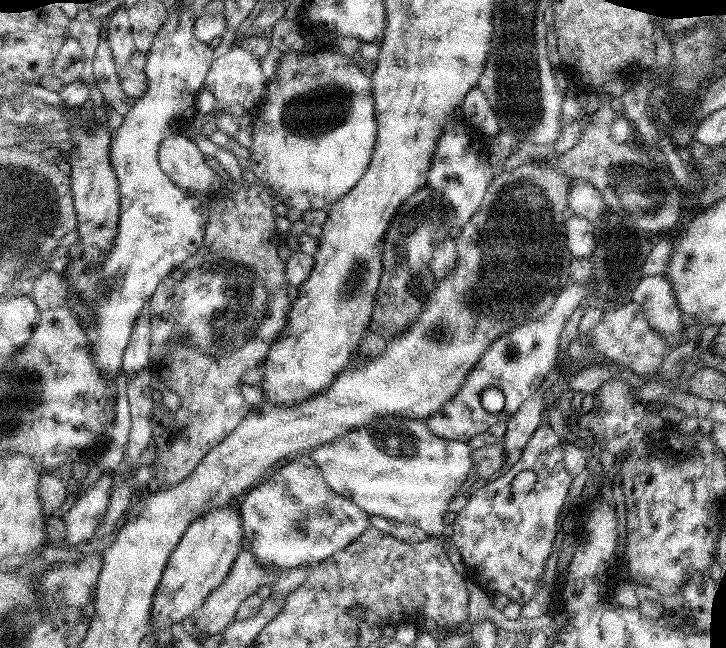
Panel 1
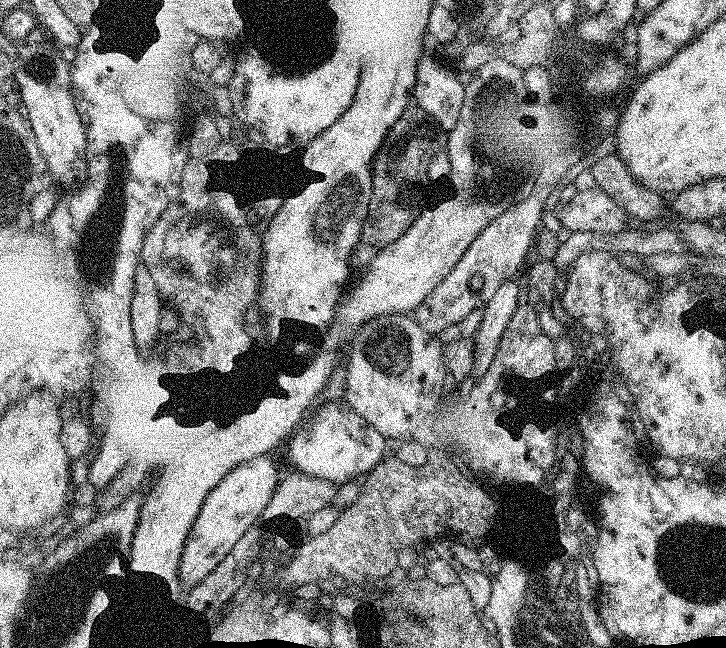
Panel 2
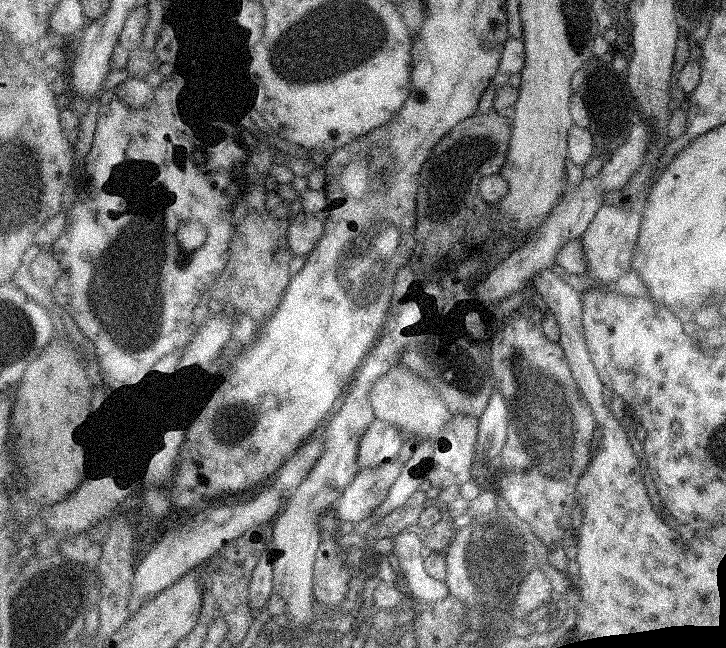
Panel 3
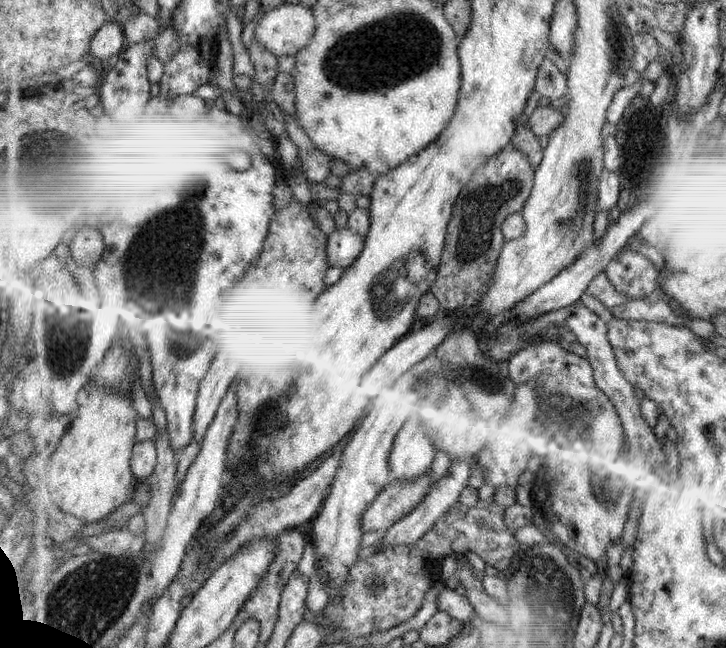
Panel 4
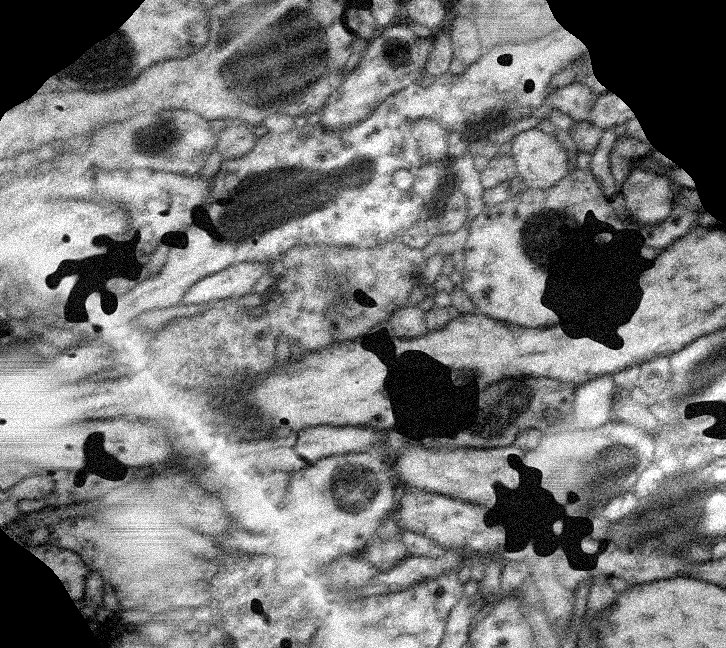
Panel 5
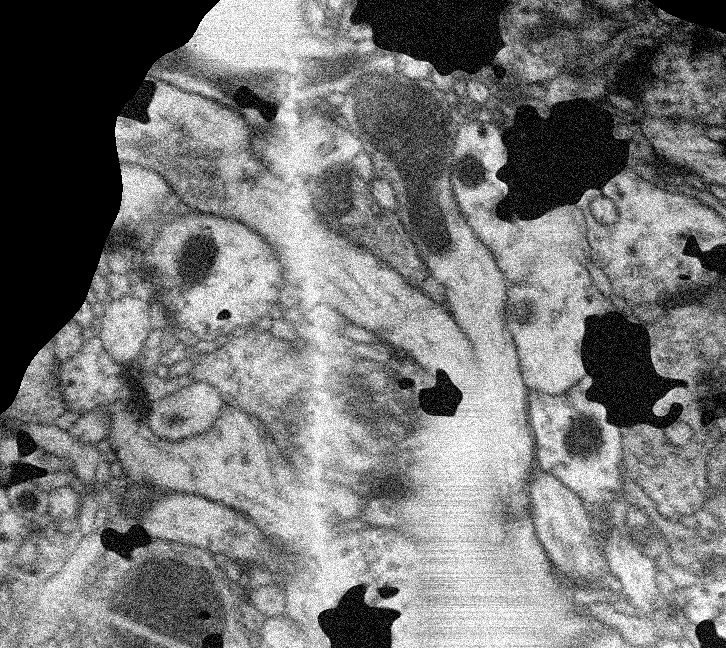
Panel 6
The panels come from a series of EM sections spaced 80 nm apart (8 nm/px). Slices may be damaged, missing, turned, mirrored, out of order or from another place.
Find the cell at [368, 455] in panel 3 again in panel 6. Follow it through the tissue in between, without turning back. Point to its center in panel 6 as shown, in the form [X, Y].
[579, 437]

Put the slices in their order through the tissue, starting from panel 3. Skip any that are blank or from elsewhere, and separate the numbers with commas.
3, 4, 5, 2, 1, 6

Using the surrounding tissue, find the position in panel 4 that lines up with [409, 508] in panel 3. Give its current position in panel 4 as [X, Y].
[458, 512]

